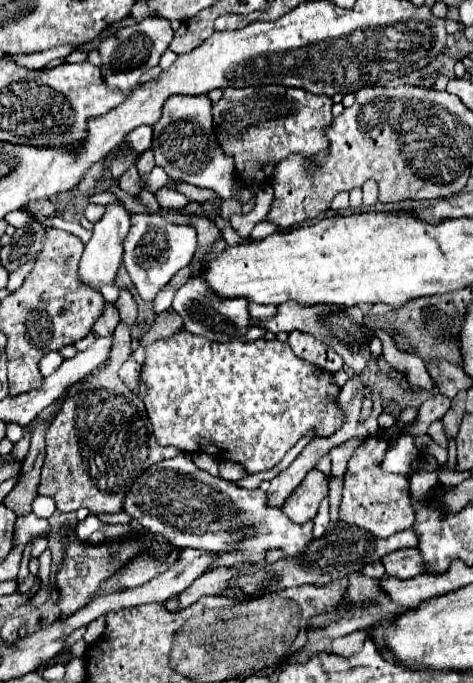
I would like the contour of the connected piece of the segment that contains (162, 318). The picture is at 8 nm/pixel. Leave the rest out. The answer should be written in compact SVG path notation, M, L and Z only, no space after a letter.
M166 310L166 312L158 314L156 318L158 318L158 320L154 322L152 330L150 330L148 334L144 334L144 338L140 340L140 346L152 344L154 340L166 338L166 336L172 336L172 334L184 330L184 326L182 326L182 322L180 322L180 316L178 316L174 310Z

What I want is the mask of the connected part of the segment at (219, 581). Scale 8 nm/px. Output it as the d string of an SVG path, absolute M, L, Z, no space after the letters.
M240 562L236 566L230 568L214 568L210 572L206 572L204 576L200 576L186 592L180 594L180 608L186 608L190 604L194 604L200 596L242 596L242 588L238 586L238 578L240 576L248 576L256 570L254 564L250 562Z

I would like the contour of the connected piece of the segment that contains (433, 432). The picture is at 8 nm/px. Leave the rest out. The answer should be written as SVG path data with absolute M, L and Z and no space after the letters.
M438 420L438 422L434 422L432 426L430 426L430 430L428 430L428 436L436 442L436 444L440 444L440 446L448 446L448 438L446 438L446 434L444 434L444 426L442 426L442 422Z

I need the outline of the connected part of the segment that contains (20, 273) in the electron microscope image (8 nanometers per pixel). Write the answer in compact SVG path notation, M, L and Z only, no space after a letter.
M34 260L32 262L28 262L22 270L16 270L10 278L8 278L8 284L6 284L6 290L10 290L10 292L16 292L20 286L22 286L22 282L24 282L24 278L26 278L26 274L32 270L32 264L34 264Z

